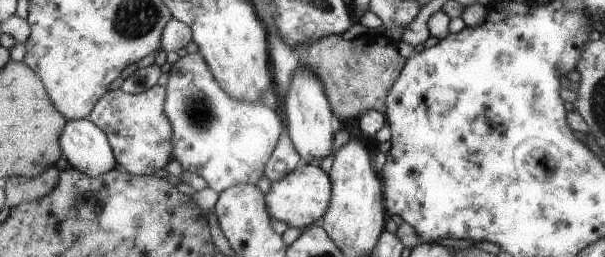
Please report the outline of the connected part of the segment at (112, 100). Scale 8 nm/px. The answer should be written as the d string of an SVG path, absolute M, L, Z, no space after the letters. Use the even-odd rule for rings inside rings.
M156 84L140 94L108 91L85 118L106 135L117 168L134 176L152 176L172 159L172 128L165 117L164 100L165 88Z

